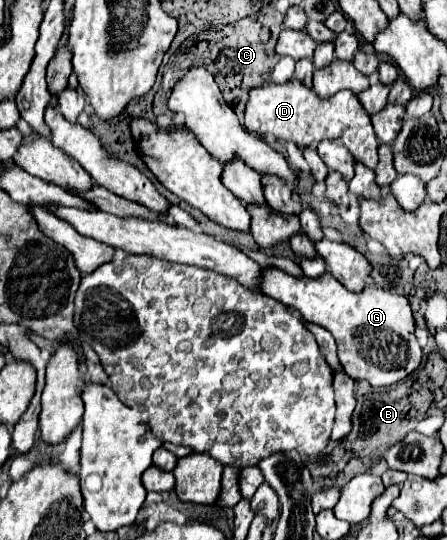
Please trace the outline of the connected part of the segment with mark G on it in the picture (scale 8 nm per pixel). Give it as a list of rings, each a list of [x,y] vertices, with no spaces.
[[[264,268],[262,292],[290,308],[296,308],[308,322],[332,332],[344,372],[354,380],[368,380],[372,386],[390,386],[420,366],[422,348],[414,336],[416,320],[406,296],[376,286],[368,286],[368,290],[354,294],[328,272],[316,280],[298,280],[278,268]]]

